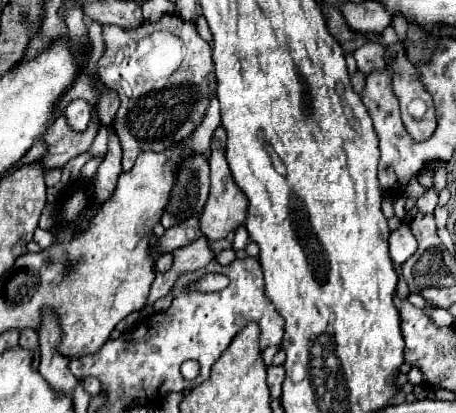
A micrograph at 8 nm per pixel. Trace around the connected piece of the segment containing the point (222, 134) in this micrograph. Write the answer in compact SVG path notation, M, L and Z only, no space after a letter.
M222 126L215 129L213 139L211 139L211 153L209 153L209 165L211 165L211 191L209 191L209 199L205 203L203 215L201 215L201 233L211 239L223 239L227 237L229 231L235 231L239 225L245 223L247 217L247 197L243 195L243 191L237 187L237 183L231 177L227 159L225 159L225 138L227 137L226 131Z

